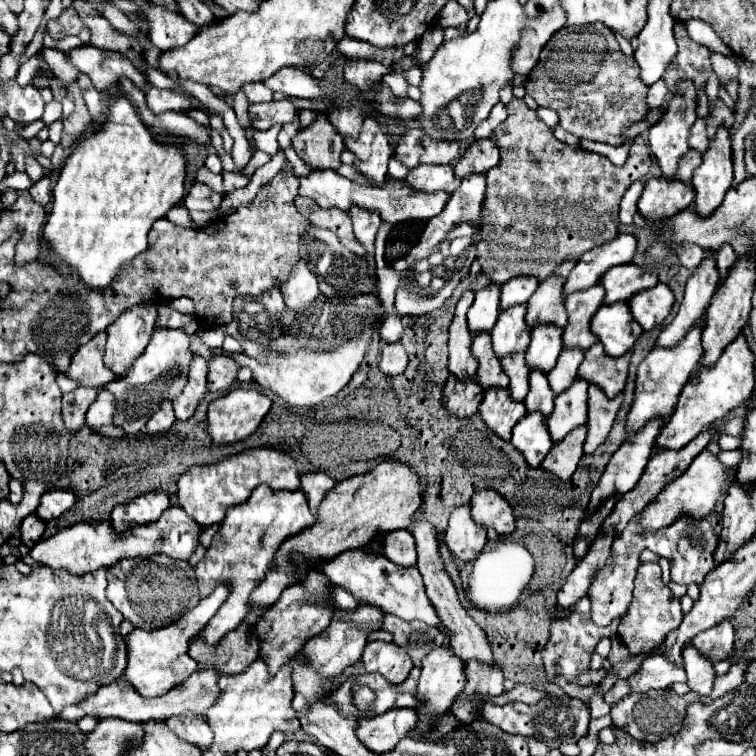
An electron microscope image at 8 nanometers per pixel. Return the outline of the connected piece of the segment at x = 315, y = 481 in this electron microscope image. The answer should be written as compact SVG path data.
M305 473L301 475L301 491L307 493L309 505L311 505L311 513L319 507L319 503L323 501L325 493L331 491L331 487L335 487L335 481L325 475L325 473Z

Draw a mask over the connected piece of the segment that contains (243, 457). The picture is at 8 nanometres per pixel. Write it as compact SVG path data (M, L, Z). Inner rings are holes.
M255 447L245 449L237 455L223 457L221 461L211 465L195 465L179 477L177 499L179 505L185 509L185 513L193 517L199 525L213 525L223 521L227 507L241 505L243 501L247 501L251 491L261 483L271 485L271 489L287 489L287 491L299 489L299 473L295 461L279 449Z

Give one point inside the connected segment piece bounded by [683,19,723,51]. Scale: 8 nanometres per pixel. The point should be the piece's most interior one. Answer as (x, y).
(699, 31)

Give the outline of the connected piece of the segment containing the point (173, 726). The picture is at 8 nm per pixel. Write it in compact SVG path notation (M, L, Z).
M201 716L197 718L180 718L173 717L171 721L167 721L167 727L183 741L199 747L201 751L209 749L209 745L213 743L213 731L207 725L207 721Z

